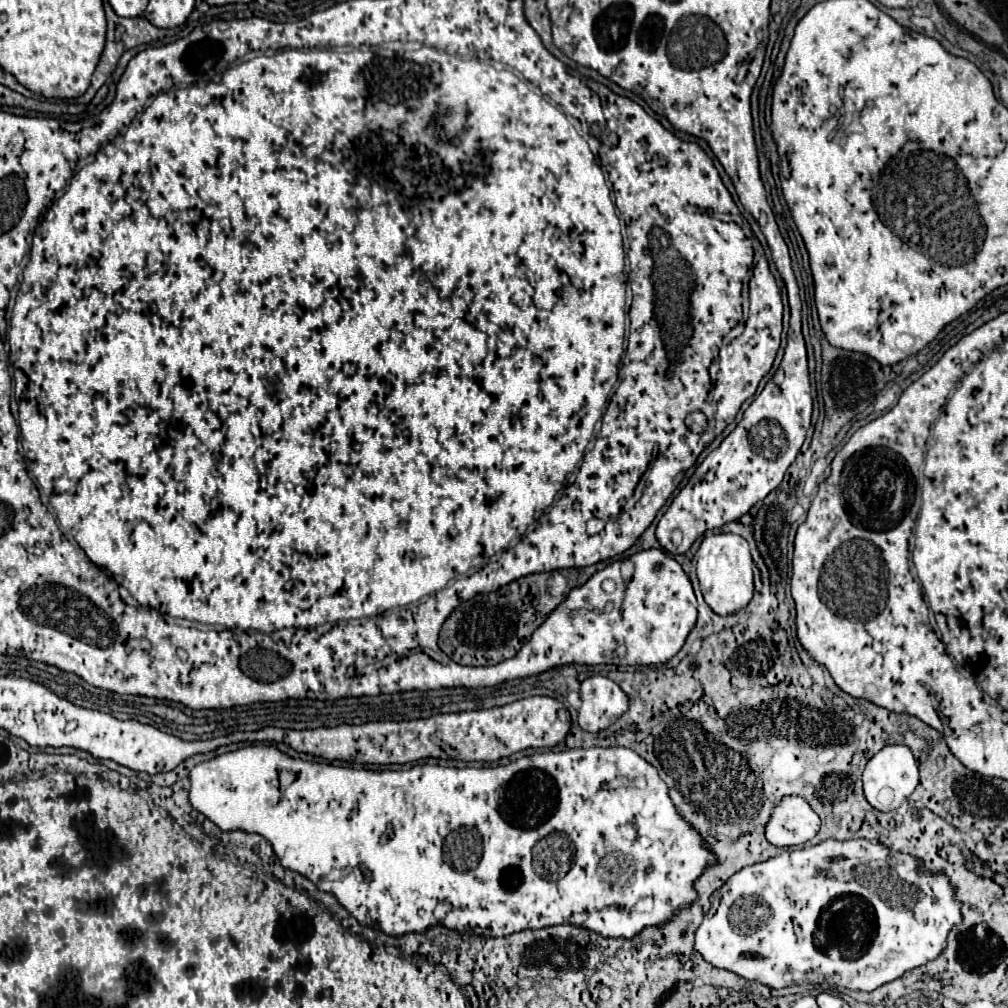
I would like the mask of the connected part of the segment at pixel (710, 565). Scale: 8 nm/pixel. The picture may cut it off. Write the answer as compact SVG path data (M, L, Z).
M708 534L704 536L696 556L696 574L700 580L702 596L706 604L720 616L728 616L752 600L754 584L752 584L752 568L754 560L750 554L750 546L742 536L736 534Z

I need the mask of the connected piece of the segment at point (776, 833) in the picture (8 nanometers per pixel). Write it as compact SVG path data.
M784 796L766 824L766 840L776 848L800 846L820 830L820 816L802 796Z

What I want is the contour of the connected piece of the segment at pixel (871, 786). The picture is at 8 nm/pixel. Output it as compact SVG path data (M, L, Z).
M904 744L884 746L866 764L862 780L864 780L864 796L870 802L870 806L874 806L876 810L882 810L882 812L896 810L914 792L914 788L918 786L916 758L914 758L912 750L908 746L904 746Z

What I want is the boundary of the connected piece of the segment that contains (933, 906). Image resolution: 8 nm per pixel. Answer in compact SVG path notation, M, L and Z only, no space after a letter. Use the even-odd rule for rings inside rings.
M824 840L820 844L814 844L810 848L800 848L800 850L786 850L776 858L770 858L766 862L758 862L752 866L742 868L734 876L728 878L728 882L712 896L712 908L704 916L702 924L696 930L696 950L702 954L706 962L710 962L716 968L724 968L730 972L736 972L738 976L746 980L754 980L760 984L766 984L770 988L784 988L792 984L814 984L814 974L822 976L824 982L850 988L850 990L864 990L872 992L880 988L882 984L888 984L896 978L902 978L906 972L912 968L924 966L936 956L940 956L946 948L948 934L954 926L960 924L962 912L960 912L960 900L956 900L956 886L944 876L944 872L928 872L924 870L922 860L916 860L908 852L896 852L888 848L886 844L880 842L870 842L870 840Z

